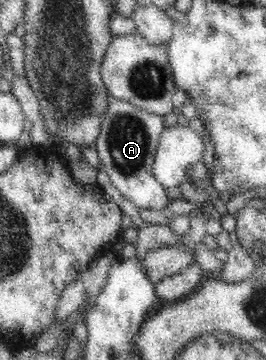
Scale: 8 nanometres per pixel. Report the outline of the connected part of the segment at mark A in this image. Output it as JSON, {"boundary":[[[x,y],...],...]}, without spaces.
{"boundary":[[[116,99],[109,103],[101,121],[100,137],[96,143],[99,163],[104,165],[104,171],[118,191],[140,209],[165,210],[168,203],[170,192],[153,174],[154,158],[164,128],[162,116],[152,115],[128,101]]]}

